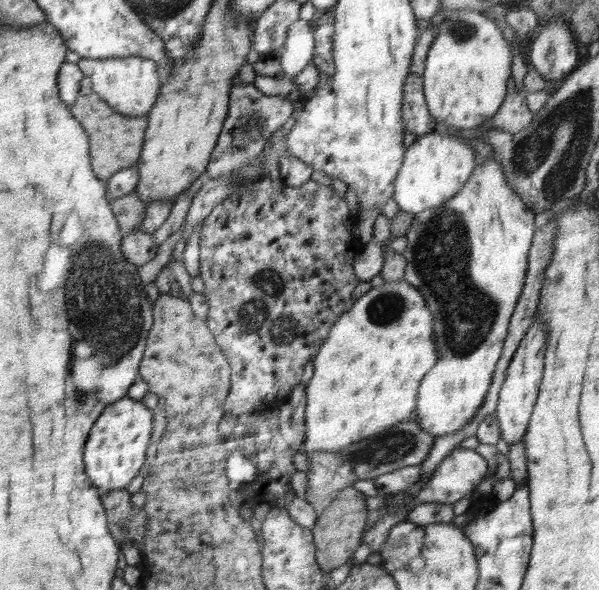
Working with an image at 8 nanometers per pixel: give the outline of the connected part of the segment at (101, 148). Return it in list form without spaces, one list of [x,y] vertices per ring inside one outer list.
[[[98,94],[79,96],[70,114],[84,126],[90,140],[90,161],[93,172],[101,180],[108,180],[117,171],[134,166],[144,146],[149,118],[146,115],[126,116],[112,109]]]

